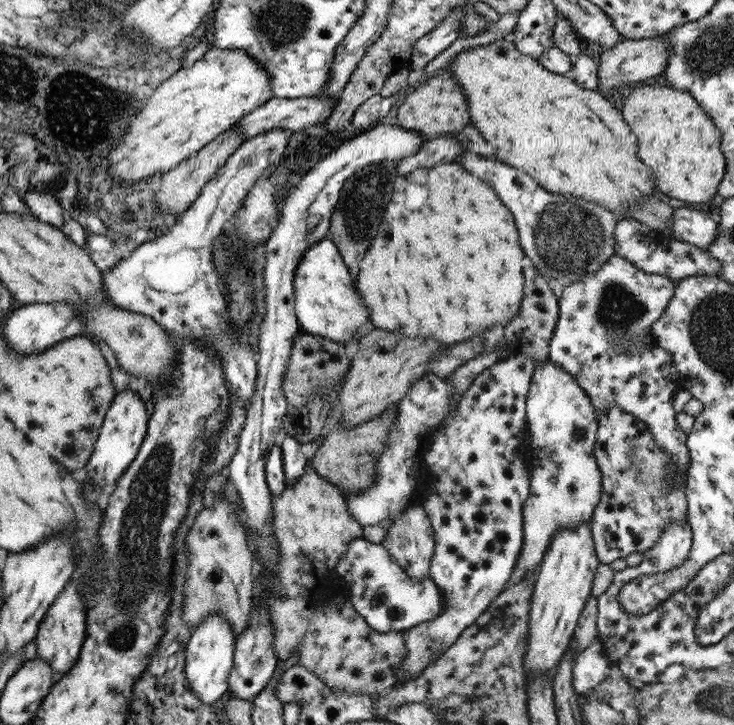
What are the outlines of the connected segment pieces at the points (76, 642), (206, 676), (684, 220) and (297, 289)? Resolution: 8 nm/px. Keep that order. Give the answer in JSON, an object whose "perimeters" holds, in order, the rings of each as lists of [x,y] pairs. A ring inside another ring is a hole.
{"perimeters":[[[[69,580],[63,590],[59,592],[55,600],[47,608],[45,616],[37,628],[35,639],[36,657],[45,660],[53,672],[53,681],[69,672],[69,668],[75,664],[81,644],[85,640],[85,616],[84,603],[77,592],[75,580]]],[[[211,612],[209,616],[203,618],[201,624],[197,624],[197,628],[191,631],[189,640],[185,644],[185,680],[189,684],[189,690],[203,702],[203,704],[213,704],[217,698],[221,698],[221,694],[227,691],[227,678],[232,666],[232,658],[234,652],[233,634],[227,626],[227,622]]],[[[686,207],[673,210],[670,236],[705,251],[717,238],[717,222],[709,215],[707,212]]],[[[331,239],[315,242],[301,255],[293,273],[293,302],[298,328],[304,333],[325,337],[342,345],[365,336],[361,330],[369,321],[367,306]]]]}

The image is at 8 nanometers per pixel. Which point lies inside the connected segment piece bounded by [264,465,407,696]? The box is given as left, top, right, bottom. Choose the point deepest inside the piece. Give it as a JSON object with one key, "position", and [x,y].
{"position":[311,526]}

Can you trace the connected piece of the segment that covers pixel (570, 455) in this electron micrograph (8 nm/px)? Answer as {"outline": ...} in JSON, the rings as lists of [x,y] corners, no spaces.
{"outline":[[[536,362],[530,376],[529,390],[525,400],[527,435],[529,436],[529,488],[528,495],[522,506],[523,534],[521,550],[517,555],[515,567],[507,587],[523,580],[525,576],[535,579],[549,540],[557,528],[575,528],[583,522],[590,522],[595,505],[601,497],[601,478],[593,456],[595,444],[596,419],[594,408],[585,392],[565,369],[553,362]]]}

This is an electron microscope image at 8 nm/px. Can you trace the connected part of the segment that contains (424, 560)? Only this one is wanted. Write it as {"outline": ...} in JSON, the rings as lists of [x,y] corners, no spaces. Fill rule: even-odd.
{"outline":[[[410,506],[401,512],[399,518],[394,519],[389,525],[386,536],[380,543],[387,550],[388,556],[395,561],[411,579],[425,579],[429,577],[429,561],[433,555],[432,528],[421,506]]]}

